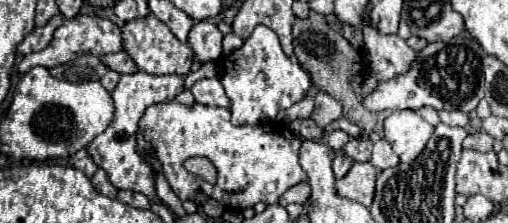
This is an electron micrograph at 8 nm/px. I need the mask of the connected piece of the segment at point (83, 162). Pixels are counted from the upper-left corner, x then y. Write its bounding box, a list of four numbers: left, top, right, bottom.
[72,150,98,178]

